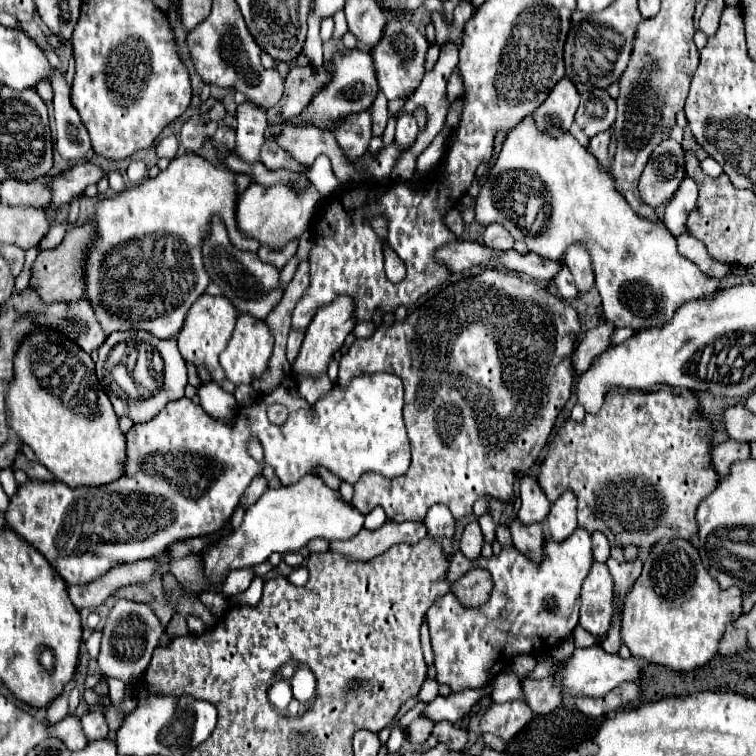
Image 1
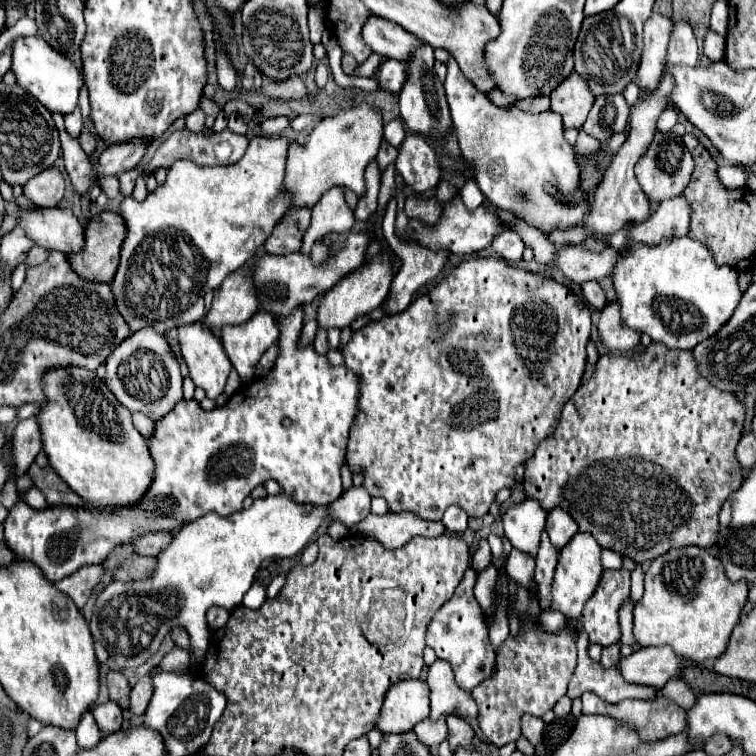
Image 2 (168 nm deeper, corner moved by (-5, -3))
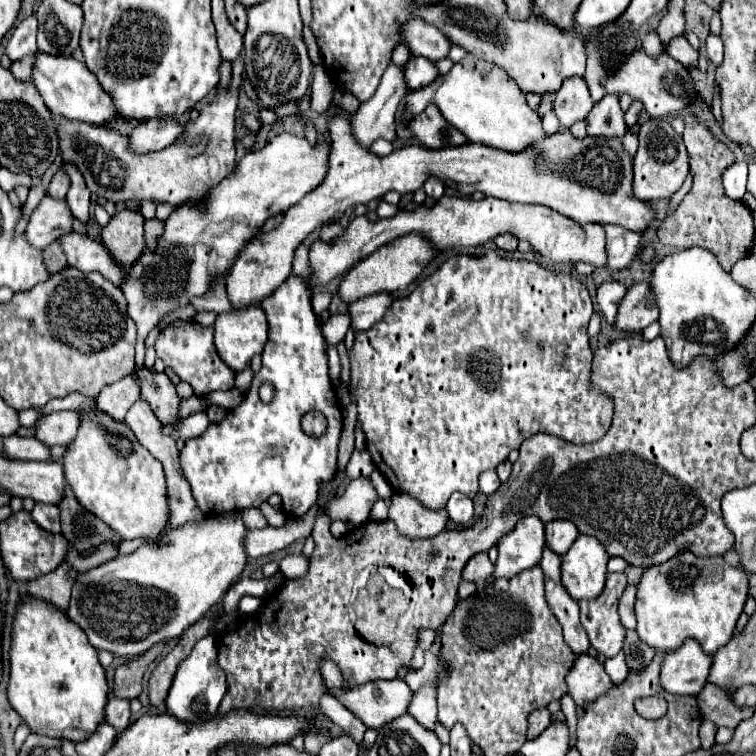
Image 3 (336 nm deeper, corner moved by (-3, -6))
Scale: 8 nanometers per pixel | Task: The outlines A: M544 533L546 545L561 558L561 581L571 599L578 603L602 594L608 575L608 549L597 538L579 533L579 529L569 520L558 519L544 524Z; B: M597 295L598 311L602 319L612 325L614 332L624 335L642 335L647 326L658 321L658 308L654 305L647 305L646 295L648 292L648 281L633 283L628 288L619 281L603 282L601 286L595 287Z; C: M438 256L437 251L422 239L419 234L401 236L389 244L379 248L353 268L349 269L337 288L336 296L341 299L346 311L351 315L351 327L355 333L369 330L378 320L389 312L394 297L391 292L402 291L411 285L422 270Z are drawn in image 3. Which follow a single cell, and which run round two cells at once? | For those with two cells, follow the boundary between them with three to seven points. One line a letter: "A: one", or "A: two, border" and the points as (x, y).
A: two, border (580, 533), (571, 545), (560, 556)
B: two, border (628, 288), (616, 307), (612, 324)
C: two, border (389, 293), (373, 293), (354, 300), (346, 308)

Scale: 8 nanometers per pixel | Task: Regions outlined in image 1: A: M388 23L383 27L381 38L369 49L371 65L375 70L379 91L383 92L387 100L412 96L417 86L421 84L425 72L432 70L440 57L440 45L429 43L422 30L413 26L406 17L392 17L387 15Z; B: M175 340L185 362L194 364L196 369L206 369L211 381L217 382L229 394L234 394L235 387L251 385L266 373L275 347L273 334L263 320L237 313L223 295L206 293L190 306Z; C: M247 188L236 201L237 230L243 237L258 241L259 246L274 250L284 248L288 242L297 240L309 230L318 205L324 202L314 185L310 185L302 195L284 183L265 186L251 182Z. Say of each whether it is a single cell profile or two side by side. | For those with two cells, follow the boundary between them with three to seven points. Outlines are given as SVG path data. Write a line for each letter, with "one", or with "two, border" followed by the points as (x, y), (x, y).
A: two, border (429, 43), (423, 58), (425, 71)
B: two, border (239, 313), (236, 316), (231, 335), (218, 357), (226, 379), (234, 387)
C: one

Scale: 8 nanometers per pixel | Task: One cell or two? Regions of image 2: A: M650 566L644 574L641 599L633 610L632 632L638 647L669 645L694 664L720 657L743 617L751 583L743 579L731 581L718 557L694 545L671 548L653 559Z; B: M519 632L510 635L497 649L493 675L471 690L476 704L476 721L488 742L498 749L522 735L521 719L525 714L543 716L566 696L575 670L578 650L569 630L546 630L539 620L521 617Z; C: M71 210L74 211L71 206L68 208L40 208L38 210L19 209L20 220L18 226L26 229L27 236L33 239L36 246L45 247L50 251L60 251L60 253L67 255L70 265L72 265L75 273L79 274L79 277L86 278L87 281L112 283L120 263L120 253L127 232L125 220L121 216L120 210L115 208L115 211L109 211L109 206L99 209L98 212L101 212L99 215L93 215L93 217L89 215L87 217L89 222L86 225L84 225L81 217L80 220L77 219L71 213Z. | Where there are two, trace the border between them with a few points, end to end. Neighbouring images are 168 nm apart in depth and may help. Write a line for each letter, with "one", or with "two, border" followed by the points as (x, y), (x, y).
A: one
B: one
C: two, border (85, 225), (83, 248), (79, 252), (74, 252), (68, 256)

